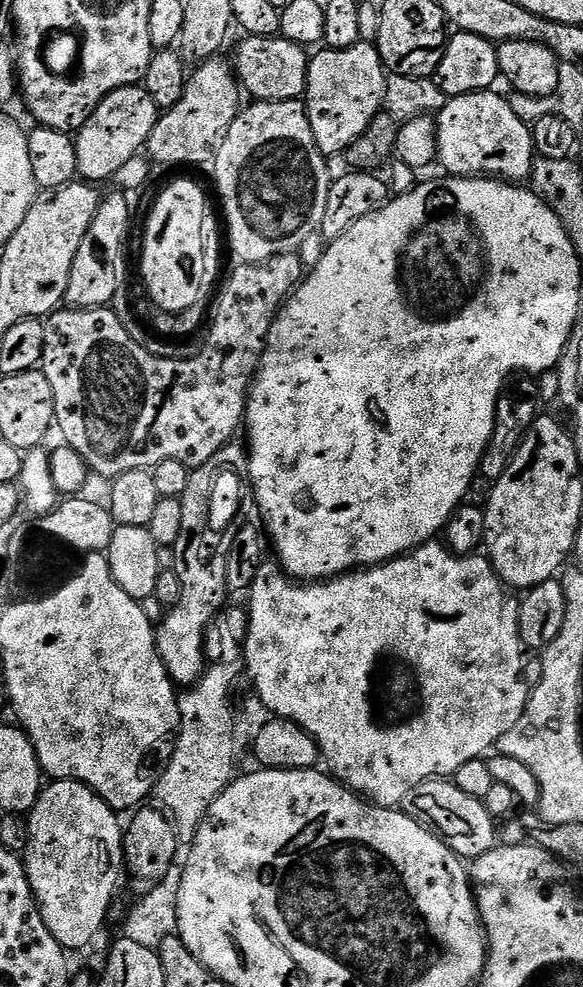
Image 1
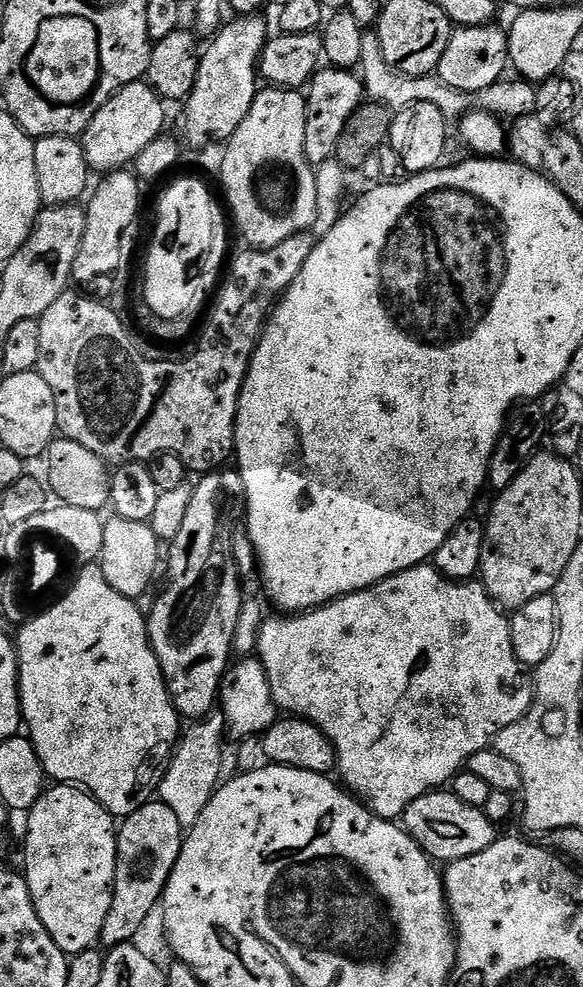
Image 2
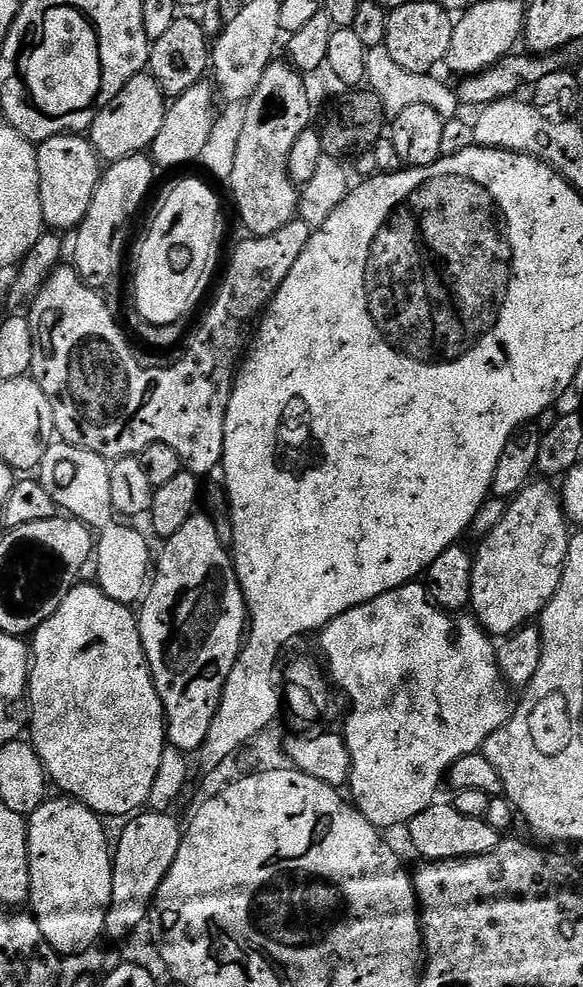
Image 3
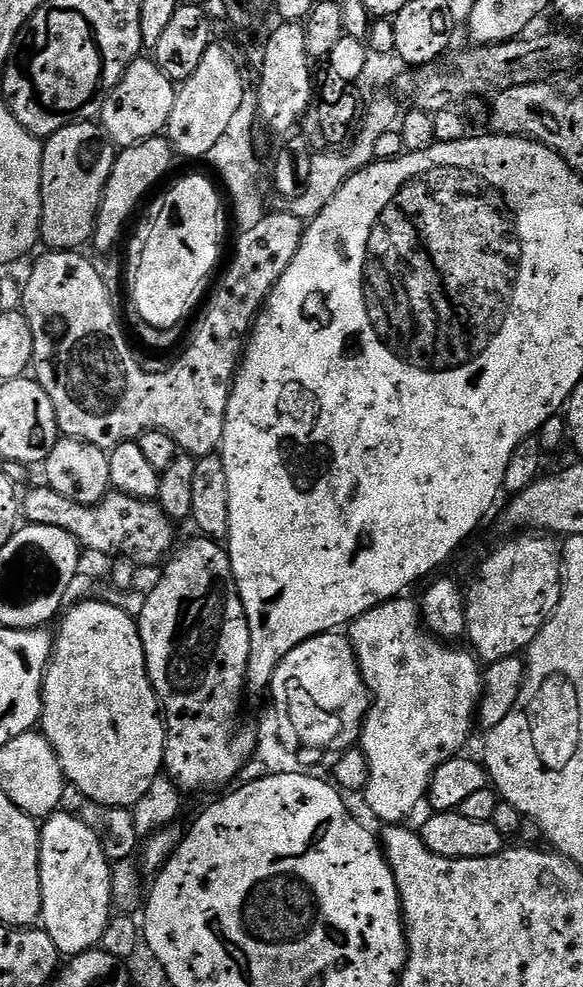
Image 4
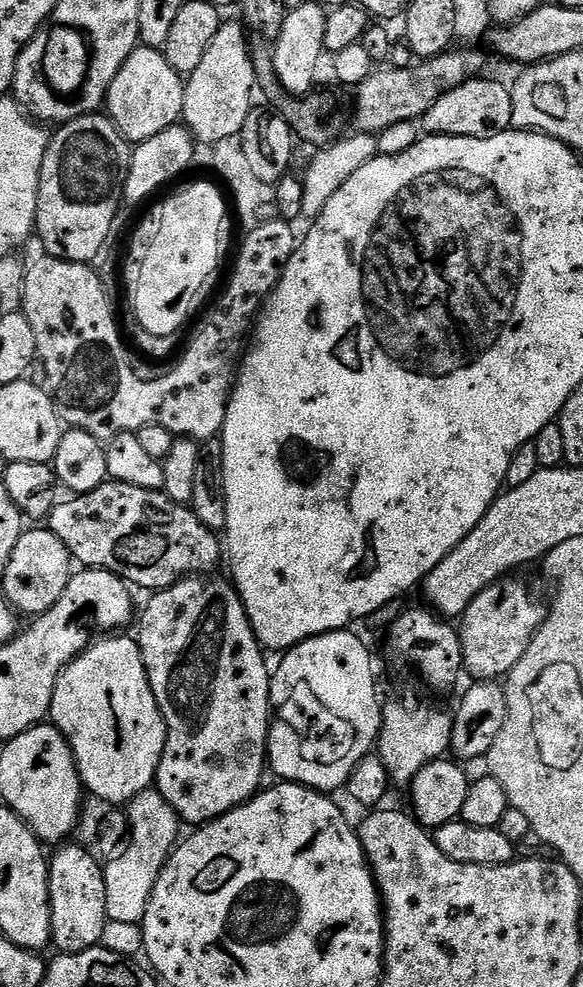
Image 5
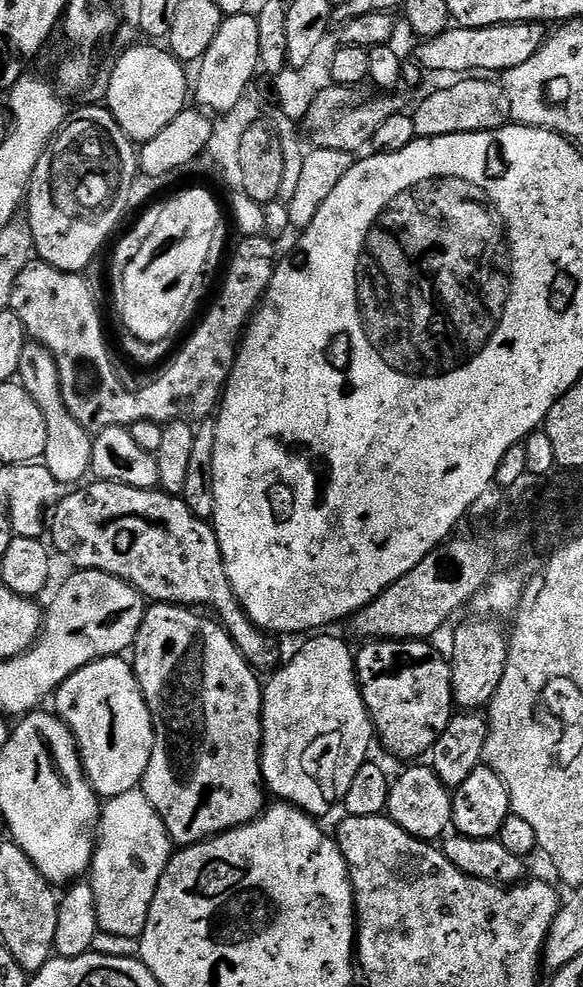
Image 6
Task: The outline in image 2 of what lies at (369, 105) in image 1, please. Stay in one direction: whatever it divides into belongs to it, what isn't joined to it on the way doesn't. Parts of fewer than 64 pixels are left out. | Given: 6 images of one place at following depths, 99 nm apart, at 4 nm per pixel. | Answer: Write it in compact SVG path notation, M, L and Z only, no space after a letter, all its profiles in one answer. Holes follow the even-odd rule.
M324 66L312 77L306 88L306 158L313 166L335 157L338 138L342 138L346 122L360 109L365 96L361 77L355 71Z

